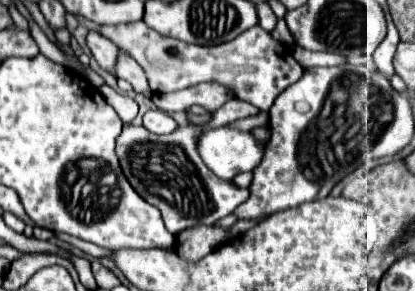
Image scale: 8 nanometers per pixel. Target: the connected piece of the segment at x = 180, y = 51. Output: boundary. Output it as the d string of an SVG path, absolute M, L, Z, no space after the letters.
M142 20L98 26L98 32L112 40L120 50L128 52L144 68L152 92L176 92L200 82L216 80L230 86L240 100L246 100L260 110L268 110L276 96L294 84L304 72L304 68L294 60L290 48L274 40L272 34L262 30L258 24L242 32L238 38L218 46L198 46L176 38L166 38L148 28Z

